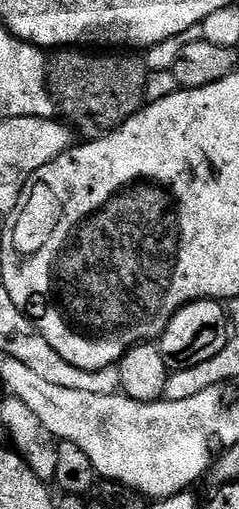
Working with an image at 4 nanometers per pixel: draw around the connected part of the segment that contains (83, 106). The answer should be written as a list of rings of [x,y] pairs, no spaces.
[[[57,49],[48,56],[45,82],[49,88],[49,94],[53,96],[53,102],[60,118],[78,136],[86,140],[97,139],[100,135],[109,135],[115,129],[122,127],[135,113],[145,106],[150,70],[144,62],[136,59],[133,53],[93,53],[88,55],[85,49]]]

